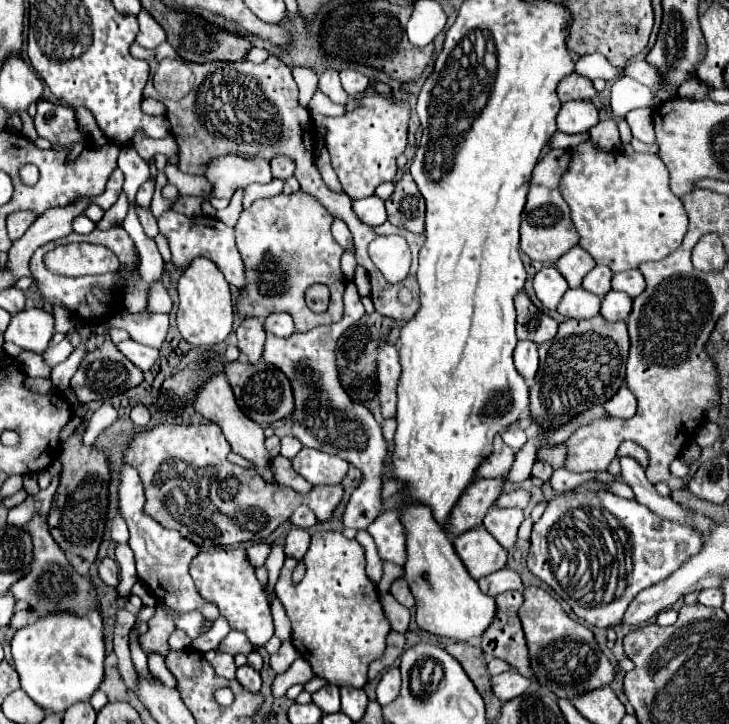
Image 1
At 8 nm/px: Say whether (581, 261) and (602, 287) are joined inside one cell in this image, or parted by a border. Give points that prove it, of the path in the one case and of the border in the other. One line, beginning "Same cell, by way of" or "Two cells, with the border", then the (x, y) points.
Two cells, with the border (582, 286), (582, 282), (585, 278), (585, 275), (588, 275), (596, 266)

